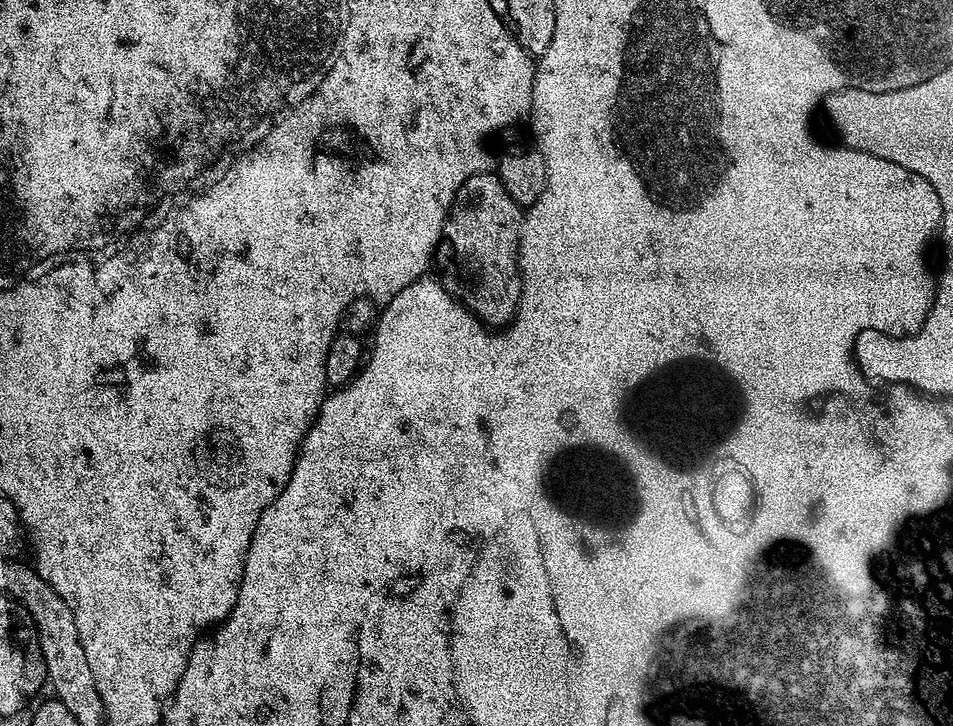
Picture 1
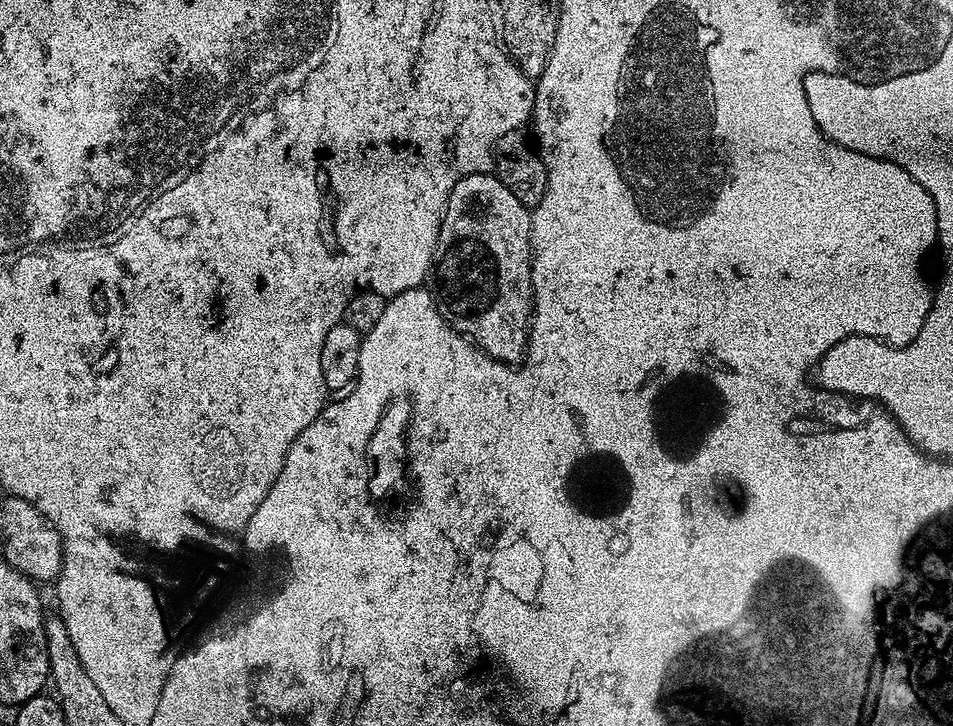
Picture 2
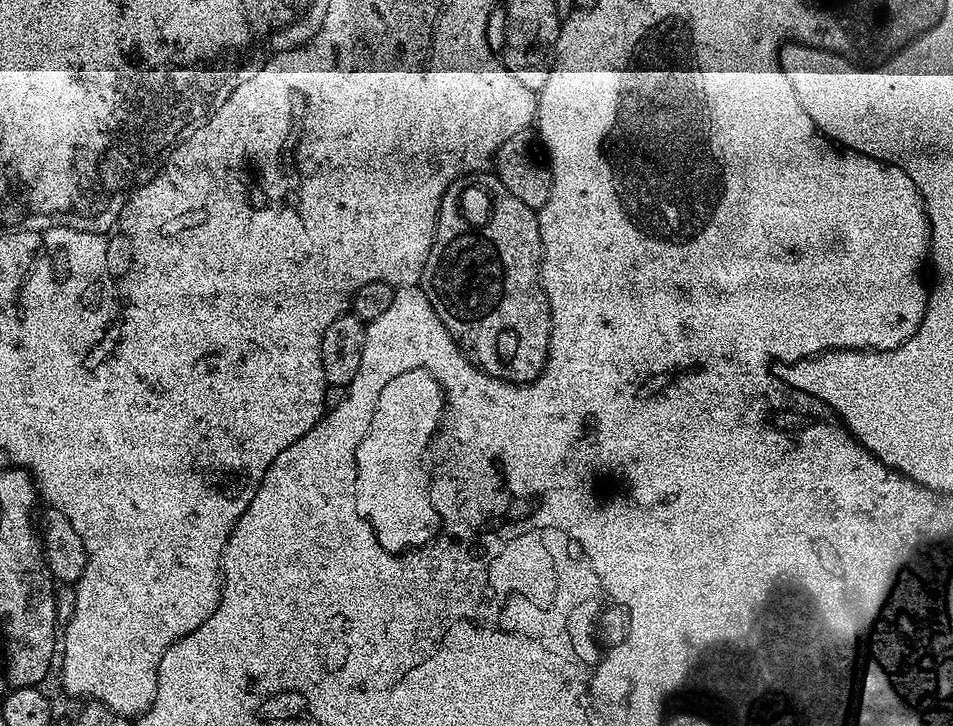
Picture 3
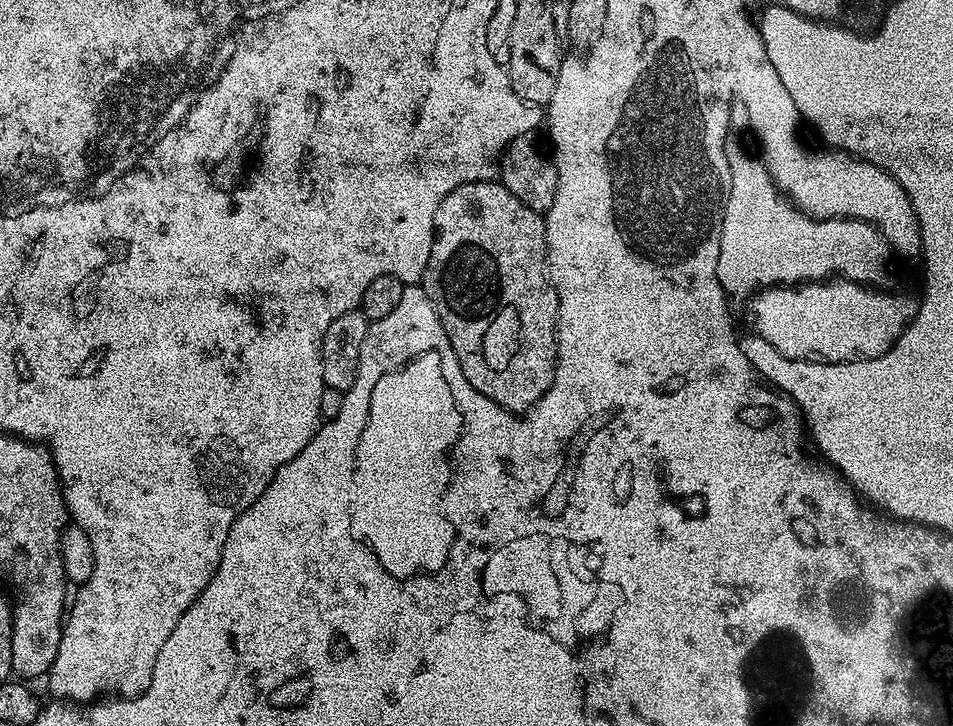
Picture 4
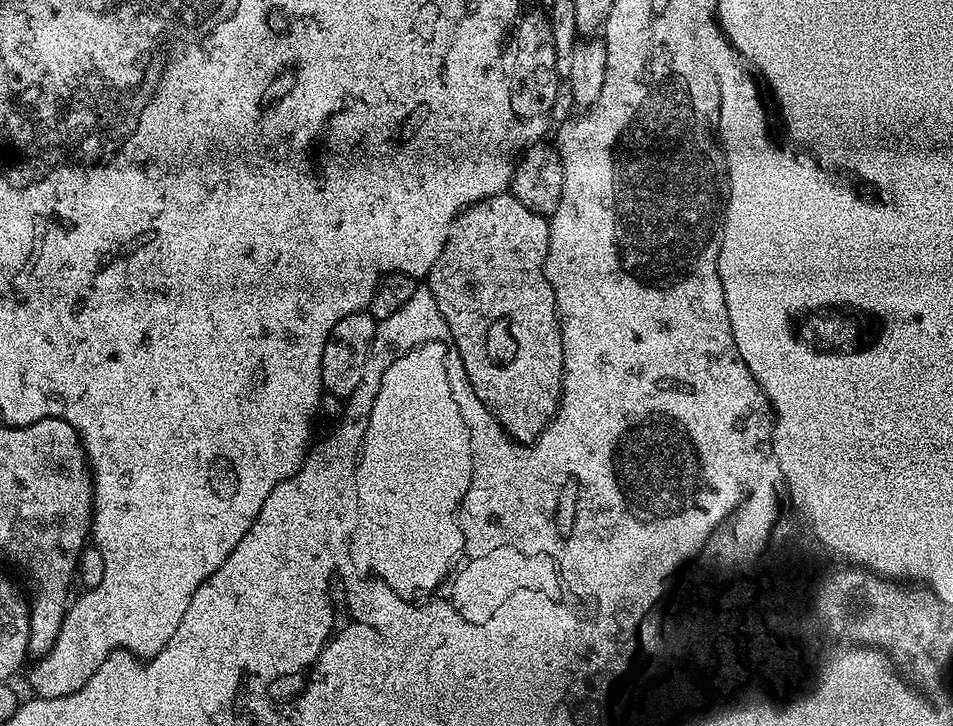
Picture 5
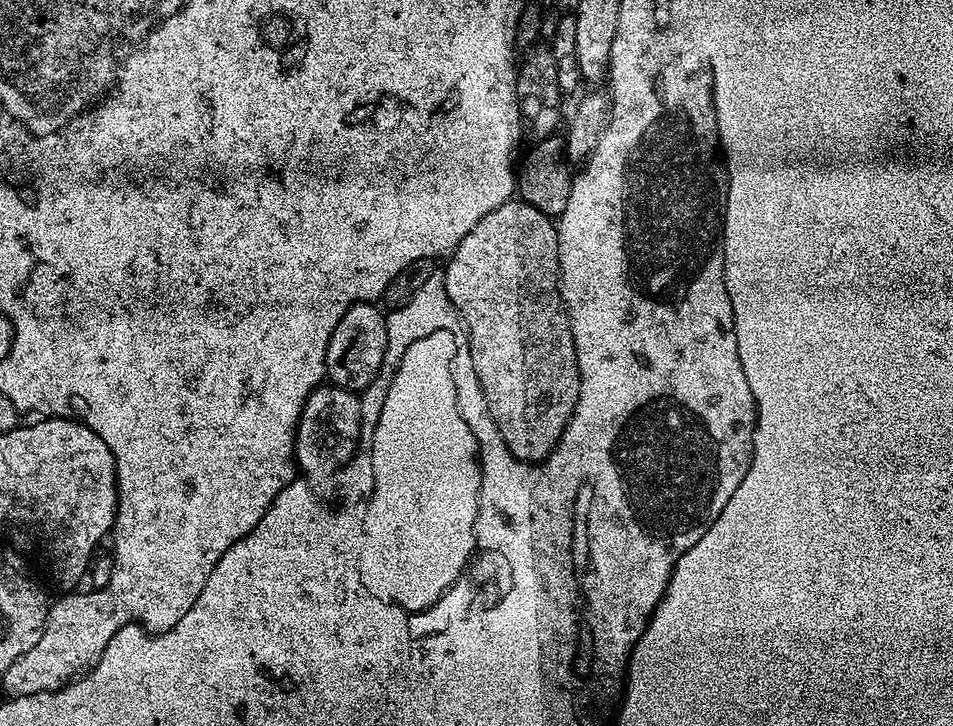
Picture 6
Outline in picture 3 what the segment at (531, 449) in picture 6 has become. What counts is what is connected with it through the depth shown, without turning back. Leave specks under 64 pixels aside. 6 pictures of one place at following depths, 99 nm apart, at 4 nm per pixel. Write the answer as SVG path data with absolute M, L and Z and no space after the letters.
M487 171L476 173L475 176L462 176L455 180L446 190L446 194L440 199L440 213L436 219L436 237L432 243L430 254L426 258L426 266L422 277L422 287L426 298L430 298L430 306L442 318L446 330L454 338L454 342L459 346L461 352L467 356L471 364L482 369L487 376L493 376L499 380L506 381L507 384L533 384L544 372L544 367L548 361L548 343L550 342L550 330L552 329L552 311L550 302L544 293L544 287L540 281L540 221L537 213L526 202L518 202L506 186L494 174Z

